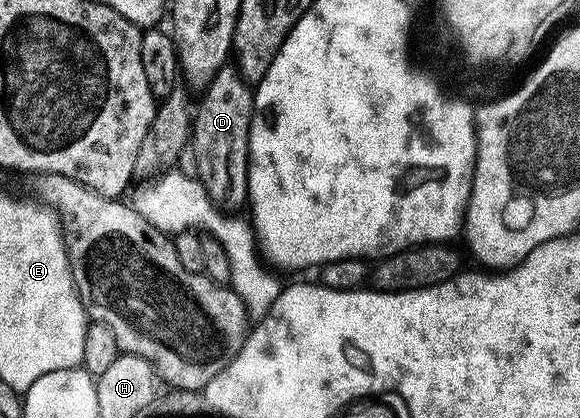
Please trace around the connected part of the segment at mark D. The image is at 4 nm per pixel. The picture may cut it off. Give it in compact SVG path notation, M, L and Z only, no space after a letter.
M225 64L208 83L203 91L204 99L198 102L194 110L192 136L190 139L190 154L196 157L196 170L204 187L208 189L213 202L222 208L245 205L248 202L248 141L254 113L254 90L245 82L243 75L235 65Z

